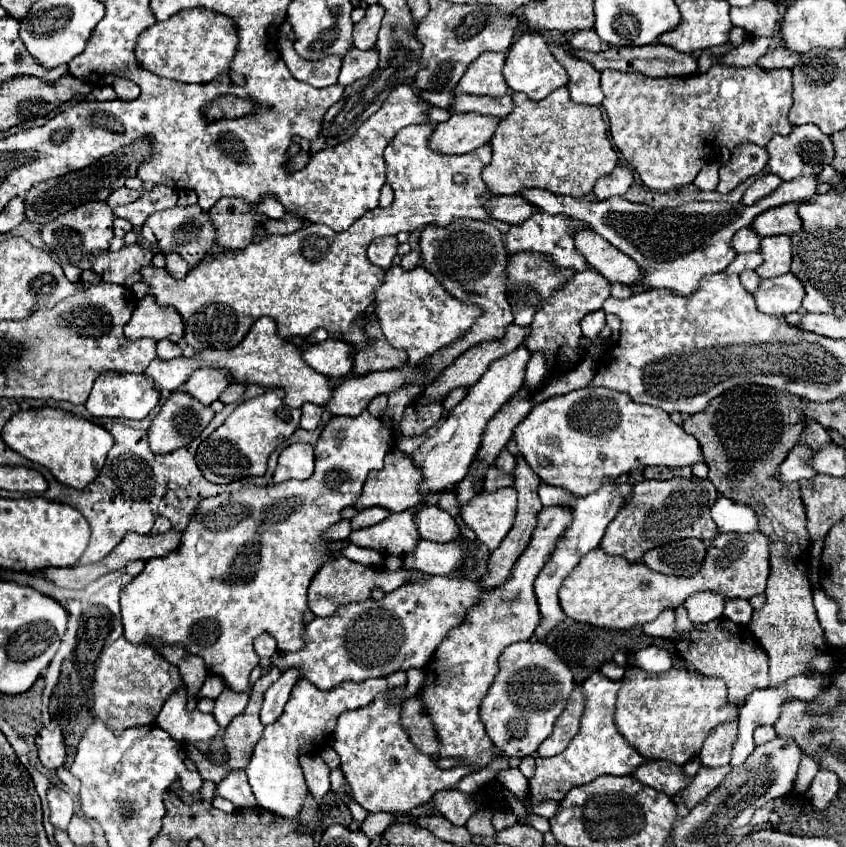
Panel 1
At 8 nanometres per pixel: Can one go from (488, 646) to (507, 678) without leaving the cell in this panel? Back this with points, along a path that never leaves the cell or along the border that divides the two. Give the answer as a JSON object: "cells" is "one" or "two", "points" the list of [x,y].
{"cells":"two","points":[[480,707],[483,703],[483,698],[487,695],[489,688],[491,688],[499,673],[499,656],[511,644],[530,640]]}

